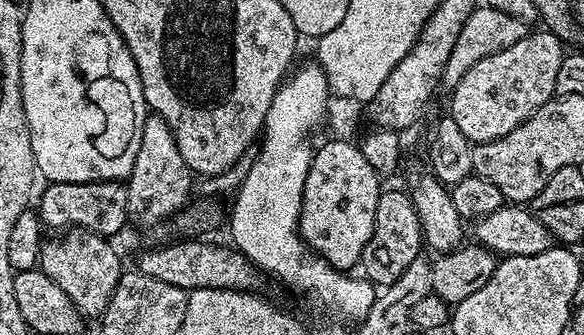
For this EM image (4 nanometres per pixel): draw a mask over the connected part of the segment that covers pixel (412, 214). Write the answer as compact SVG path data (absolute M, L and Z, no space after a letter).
M383 189L378 195L376 212L374 213L374 231L362 253L360 263L365 277L375 287L385 288L392 285L400 276L404 276L408 264L420 257L424 250L422 237L422 221L412 204L409 193L402 190Z

